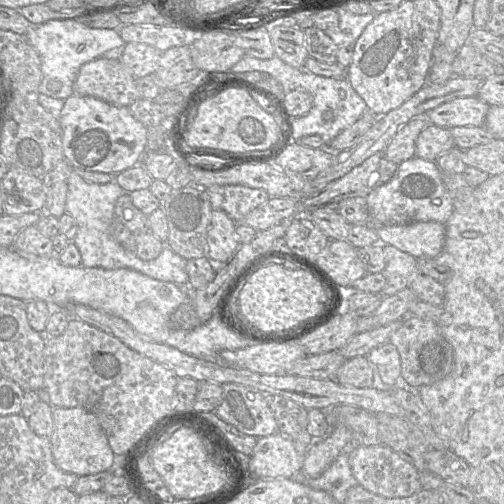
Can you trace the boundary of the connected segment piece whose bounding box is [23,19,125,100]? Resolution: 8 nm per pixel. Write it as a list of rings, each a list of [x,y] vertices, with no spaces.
[[[74,19],[49,20],[34,26],[23,36],[36,49],[41,61],[39,93],[61,100],[74,94],[74,82],[82,65],[125,44],[117,29],[91,28]]]

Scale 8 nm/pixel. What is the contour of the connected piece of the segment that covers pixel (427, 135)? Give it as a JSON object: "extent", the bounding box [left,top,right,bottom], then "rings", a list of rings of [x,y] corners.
{"extent":[416,124,455,161],"rings":[[[434,124],[424,128],[416,139],[416,156],[435,161],[439,155],[455,147],[449,128]]]}

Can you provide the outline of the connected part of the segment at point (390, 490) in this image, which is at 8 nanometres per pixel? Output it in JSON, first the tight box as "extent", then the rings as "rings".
{"extent":[349,445,422,497],"rings":[[[386,445],[355,447],[349,451],[349,464],[358,484],[382,497],[409,497],[422,489],[420,471]]]}

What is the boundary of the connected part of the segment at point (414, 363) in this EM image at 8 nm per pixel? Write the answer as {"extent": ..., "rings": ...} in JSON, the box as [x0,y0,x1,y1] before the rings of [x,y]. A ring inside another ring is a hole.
{"extent":[389,315,455,388],"rings":[[[407,315],[401,327],[389,341],[398,350],[401,358],[401,376],[405,383],[414,388],[435,384],[452,373],[455,368],[455,352],[444,338],[437,322]]]}

